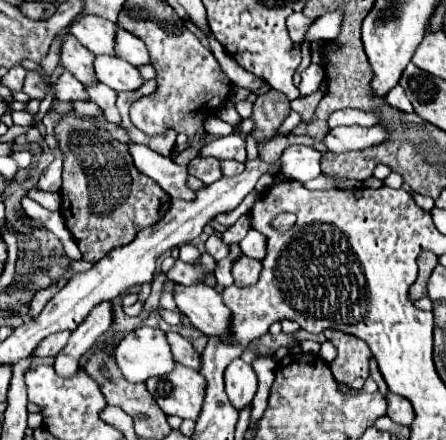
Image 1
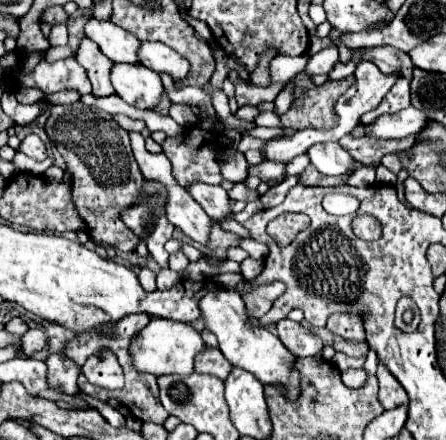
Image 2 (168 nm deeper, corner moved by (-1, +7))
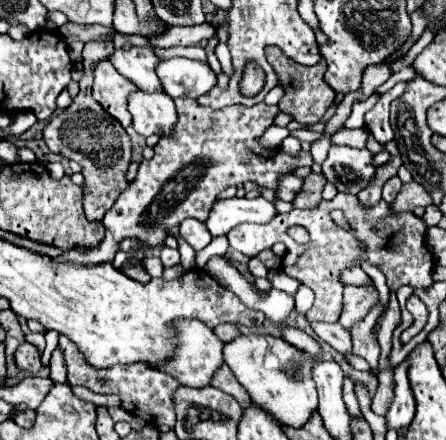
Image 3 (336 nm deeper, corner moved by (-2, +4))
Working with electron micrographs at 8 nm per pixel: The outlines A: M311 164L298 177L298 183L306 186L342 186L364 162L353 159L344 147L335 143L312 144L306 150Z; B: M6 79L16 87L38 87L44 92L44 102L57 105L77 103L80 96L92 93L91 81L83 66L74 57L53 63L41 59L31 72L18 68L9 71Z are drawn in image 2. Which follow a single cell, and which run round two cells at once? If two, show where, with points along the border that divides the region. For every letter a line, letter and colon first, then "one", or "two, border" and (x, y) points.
A: two, border (354, 159), (345, 172), (334, 175), (320, 173), (310, 165)
B: two, border (44, 95), (65, 90), (73, 90), (80, 95)

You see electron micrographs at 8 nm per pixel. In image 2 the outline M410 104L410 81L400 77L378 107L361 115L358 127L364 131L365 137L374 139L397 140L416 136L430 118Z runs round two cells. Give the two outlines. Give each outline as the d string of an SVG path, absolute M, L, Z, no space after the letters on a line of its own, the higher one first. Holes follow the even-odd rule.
M400 77L391 90L382 98L378 107L361 115L360 123L372 124L379 116L402 112L404 108L409 108L410 104L410 81Z
M414 106L404 108L402 112L391 115L381 115L372 124L358 124L365 137L382 140L397 140L416 136L427 126L430 118Z

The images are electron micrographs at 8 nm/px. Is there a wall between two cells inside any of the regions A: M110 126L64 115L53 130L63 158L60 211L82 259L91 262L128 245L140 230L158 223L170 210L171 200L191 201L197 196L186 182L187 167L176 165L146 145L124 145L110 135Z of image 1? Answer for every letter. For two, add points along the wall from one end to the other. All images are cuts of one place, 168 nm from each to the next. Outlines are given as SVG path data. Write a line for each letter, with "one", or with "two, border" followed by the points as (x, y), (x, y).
A: two, border (127, 144), (126, 148), (132, 157), (133, 164), (143, 174), (151, 178), (171, 199)

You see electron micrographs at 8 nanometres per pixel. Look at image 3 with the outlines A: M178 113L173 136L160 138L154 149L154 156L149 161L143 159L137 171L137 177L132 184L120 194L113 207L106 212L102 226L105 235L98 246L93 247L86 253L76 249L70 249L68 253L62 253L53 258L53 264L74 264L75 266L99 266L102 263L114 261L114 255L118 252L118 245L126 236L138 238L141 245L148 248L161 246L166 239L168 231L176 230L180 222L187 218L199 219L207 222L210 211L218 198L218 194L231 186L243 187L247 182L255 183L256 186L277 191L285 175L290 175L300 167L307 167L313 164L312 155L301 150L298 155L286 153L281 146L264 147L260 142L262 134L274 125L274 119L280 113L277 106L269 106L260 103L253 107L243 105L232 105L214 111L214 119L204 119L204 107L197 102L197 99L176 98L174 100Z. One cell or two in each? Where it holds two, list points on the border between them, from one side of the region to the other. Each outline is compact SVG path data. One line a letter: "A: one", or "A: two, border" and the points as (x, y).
A: one

